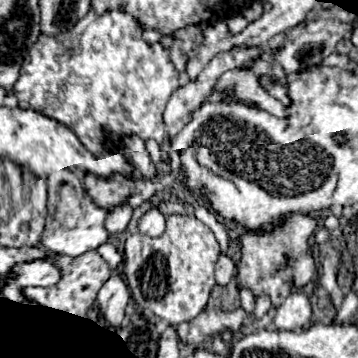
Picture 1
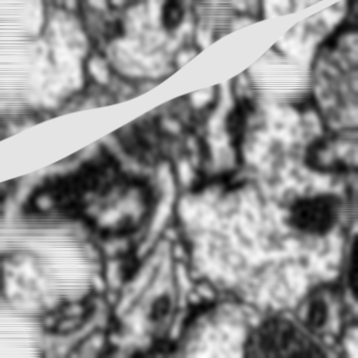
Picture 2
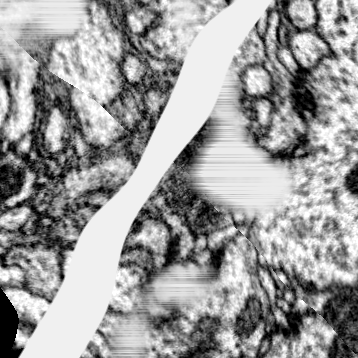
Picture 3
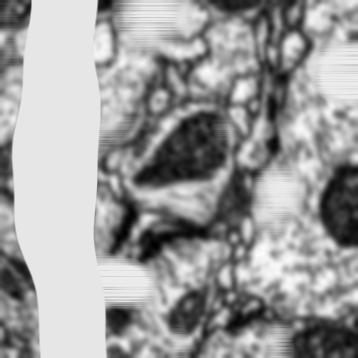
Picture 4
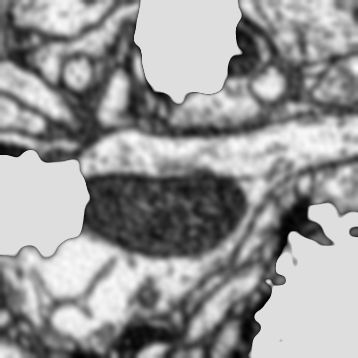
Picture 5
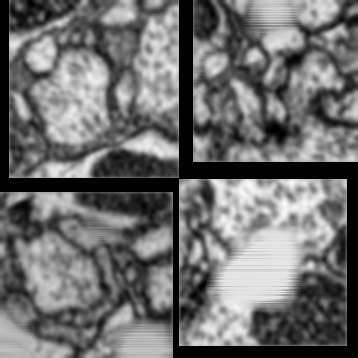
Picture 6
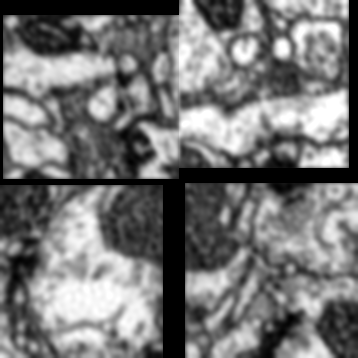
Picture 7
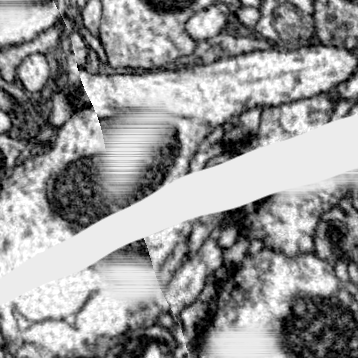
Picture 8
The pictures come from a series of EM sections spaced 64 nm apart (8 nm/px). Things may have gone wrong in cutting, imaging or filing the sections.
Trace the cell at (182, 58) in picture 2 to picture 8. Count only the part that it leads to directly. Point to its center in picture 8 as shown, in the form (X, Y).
(207, 25)

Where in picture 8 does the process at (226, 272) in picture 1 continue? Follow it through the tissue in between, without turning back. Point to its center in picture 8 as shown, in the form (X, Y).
(92, 13)

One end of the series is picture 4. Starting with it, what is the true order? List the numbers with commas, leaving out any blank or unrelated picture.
4, 3, 2, 6, 1, 7, 8, 5

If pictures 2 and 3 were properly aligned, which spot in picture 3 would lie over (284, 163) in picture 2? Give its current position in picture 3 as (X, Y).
(357, 135)

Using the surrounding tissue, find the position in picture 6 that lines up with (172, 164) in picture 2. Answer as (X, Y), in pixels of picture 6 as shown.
(212, 118)

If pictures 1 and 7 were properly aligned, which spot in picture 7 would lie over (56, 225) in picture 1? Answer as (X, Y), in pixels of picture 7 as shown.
(329, 45)

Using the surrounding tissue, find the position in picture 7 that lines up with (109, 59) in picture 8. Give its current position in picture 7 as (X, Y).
(172, 108)

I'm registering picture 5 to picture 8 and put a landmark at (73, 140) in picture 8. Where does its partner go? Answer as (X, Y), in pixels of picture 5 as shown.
(103, 155)

